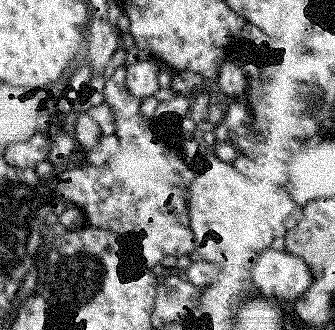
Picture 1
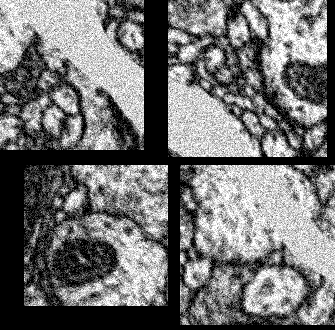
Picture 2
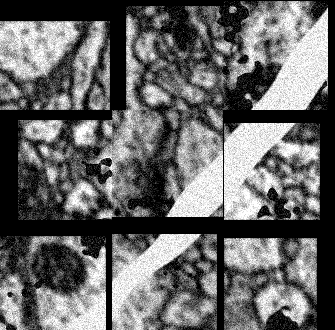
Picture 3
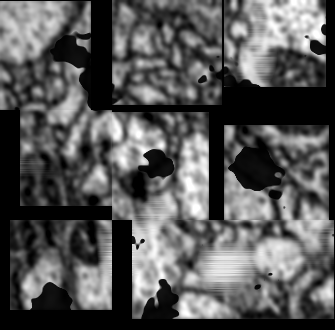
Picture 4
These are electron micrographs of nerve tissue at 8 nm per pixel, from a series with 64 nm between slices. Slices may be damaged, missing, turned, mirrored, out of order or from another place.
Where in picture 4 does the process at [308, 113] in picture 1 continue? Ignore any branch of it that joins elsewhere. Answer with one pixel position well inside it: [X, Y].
[291, 62]

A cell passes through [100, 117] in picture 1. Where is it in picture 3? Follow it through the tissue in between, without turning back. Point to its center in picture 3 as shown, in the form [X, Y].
[95, 101]

